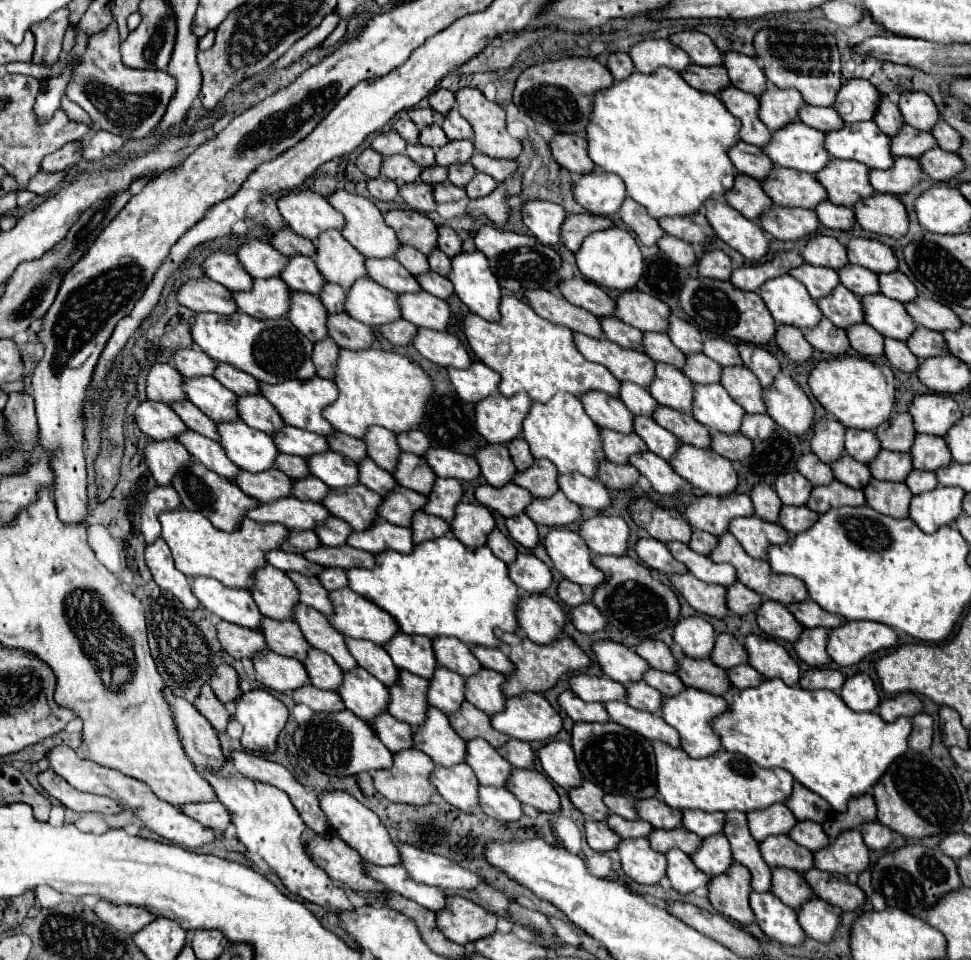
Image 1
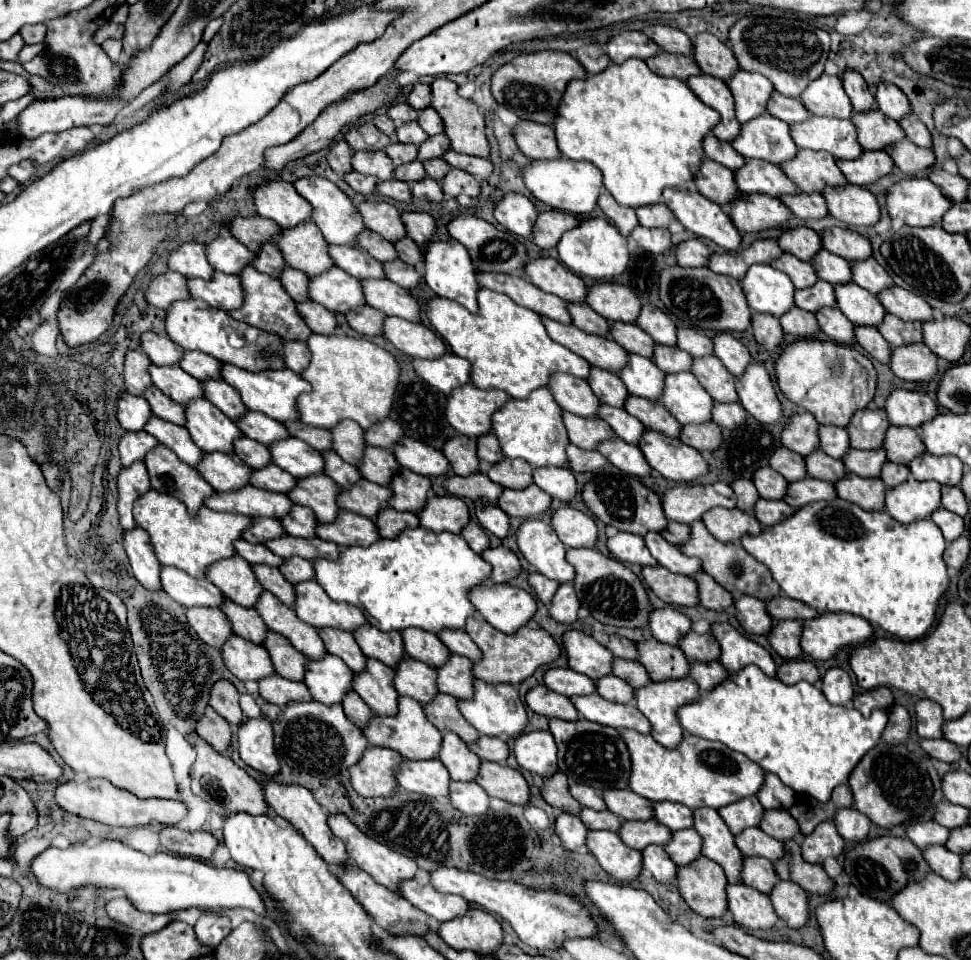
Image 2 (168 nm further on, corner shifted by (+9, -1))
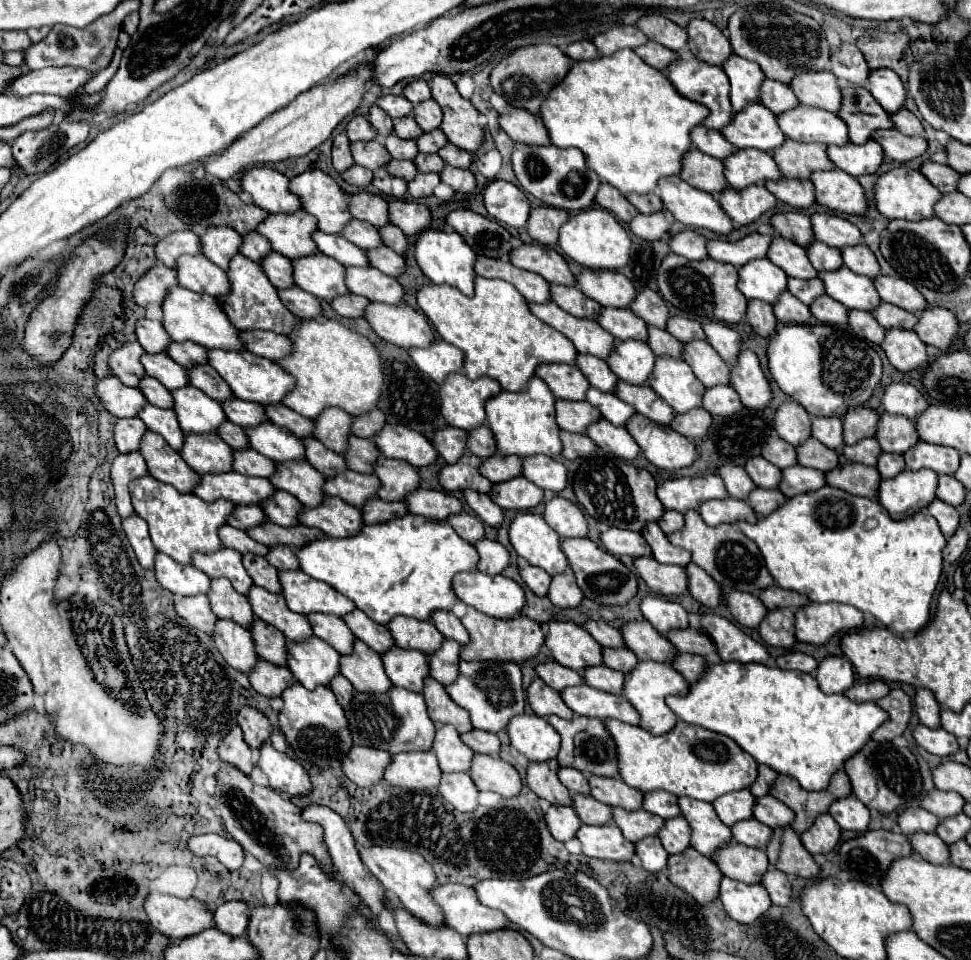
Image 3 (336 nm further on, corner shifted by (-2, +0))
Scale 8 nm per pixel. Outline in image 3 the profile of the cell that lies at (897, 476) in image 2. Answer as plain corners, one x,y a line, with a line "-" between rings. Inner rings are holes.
881,452
881,454
879,454
877,470
879,470
881,478
893,478
893,476
897,476
903,468
905,468
905,462
903,462
903,456
901,456
901,454
887,454
887,452

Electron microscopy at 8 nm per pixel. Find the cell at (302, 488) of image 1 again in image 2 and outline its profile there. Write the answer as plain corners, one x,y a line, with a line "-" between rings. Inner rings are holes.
268,465
264,469
256,469
252,473
250,483
254,487
266,489
266,491
274,491
274,493
290,493
292,487
296,487
296,477
292,477
290,473
284,473
284,469
276,467
276,465

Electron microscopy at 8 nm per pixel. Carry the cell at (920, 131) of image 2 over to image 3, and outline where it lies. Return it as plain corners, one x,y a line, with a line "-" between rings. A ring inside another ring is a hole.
899,108
899,112
891,114
891,122
893,122
893,128
897,128
903,134
923,134
925,132
917,116
911,114
907,108

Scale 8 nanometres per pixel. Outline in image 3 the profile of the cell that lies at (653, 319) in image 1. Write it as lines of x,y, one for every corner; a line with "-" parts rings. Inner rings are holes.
583,268
575,282
583,294
587,294
591,300
599,302
601,306
613,306
613,308
629,308
629,304
635,300
637,290
633,284
619,272
613,270
587,270

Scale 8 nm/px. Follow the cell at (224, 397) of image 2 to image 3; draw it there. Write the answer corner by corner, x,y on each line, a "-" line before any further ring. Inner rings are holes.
197,364
195,368
187,370
189,374
189,384
203,390
207,396
223,402
227,398
231,398
231,388
225,384
225,380
221,380
221,376
217,376
217,372
209,366
209,364

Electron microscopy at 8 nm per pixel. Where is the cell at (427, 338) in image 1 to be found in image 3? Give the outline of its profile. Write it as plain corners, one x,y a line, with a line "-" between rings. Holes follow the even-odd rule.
369,302
363,318
369,322
369,326
379,338
401,348
425,348
435,340
433,328
429,326
427,318
407,304
389,306

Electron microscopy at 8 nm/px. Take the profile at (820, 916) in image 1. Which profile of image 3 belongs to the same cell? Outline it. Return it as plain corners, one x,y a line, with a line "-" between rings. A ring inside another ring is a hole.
769,868
763,874
761,884
769,892
769,898
771,898
773,904
777,904
777,906
787,906
789,904
789,900
791,900
791,884
787,880
787,874
783,874
777,868

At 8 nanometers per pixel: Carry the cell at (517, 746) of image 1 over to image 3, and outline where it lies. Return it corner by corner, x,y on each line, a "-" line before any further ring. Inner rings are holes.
473,730
473,732
465,732
461,736
461,740
477,754
489,754
489,756
497,756
499,754
499,738
491,732
483,732
483,730

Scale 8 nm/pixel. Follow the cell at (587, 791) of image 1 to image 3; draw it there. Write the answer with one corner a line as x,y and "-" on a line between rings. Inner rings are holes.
557,760
547,762
529,762
527,766
527,786
549,804
571,806
569,790
557,778

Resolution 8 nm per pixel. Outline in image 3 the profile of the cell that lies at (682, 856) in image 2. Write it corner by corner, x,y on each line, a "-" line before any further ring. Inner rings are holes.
677,816
671,820
665,820
663,828
657,832
657,838
661,840
663,848
669,854
679,854
689,846
689,838
691,838
691,828
687,824
685,818

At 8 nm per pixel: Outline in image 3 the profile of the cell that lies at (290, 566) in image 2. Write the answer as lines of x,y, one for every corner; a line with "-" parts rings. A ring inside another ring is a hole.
277,544
277,546
269,546
267,552
267,562
273,564
277,570
299,570
299,562
297,556
293,552
293,548

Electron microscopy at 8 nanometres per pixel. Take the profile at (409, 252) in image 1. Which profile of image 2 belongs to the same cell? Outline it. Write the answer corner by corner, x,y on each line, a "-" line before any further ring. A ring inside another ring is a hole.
366,231
360,235
358,239
358,245
362,249
366,249
374,259
382,261
382,263
388,263
388,261
396,261
396,247
394,243
386,241
384,237
380,237
378,233
372,233
372,231

